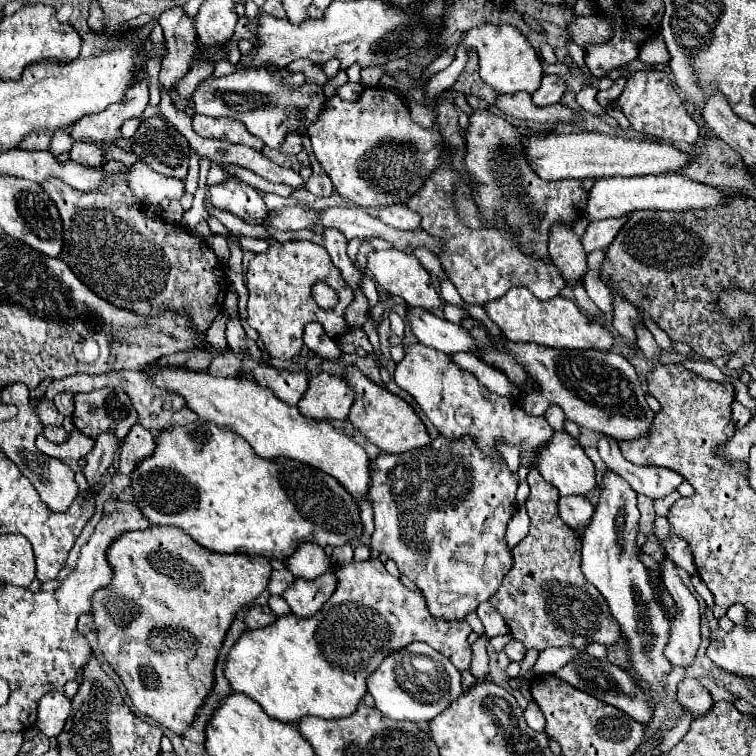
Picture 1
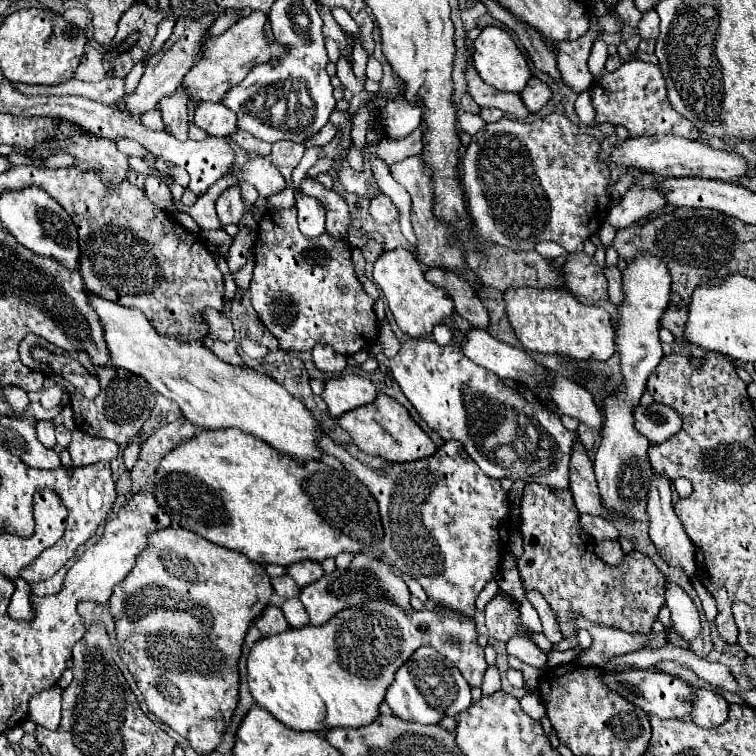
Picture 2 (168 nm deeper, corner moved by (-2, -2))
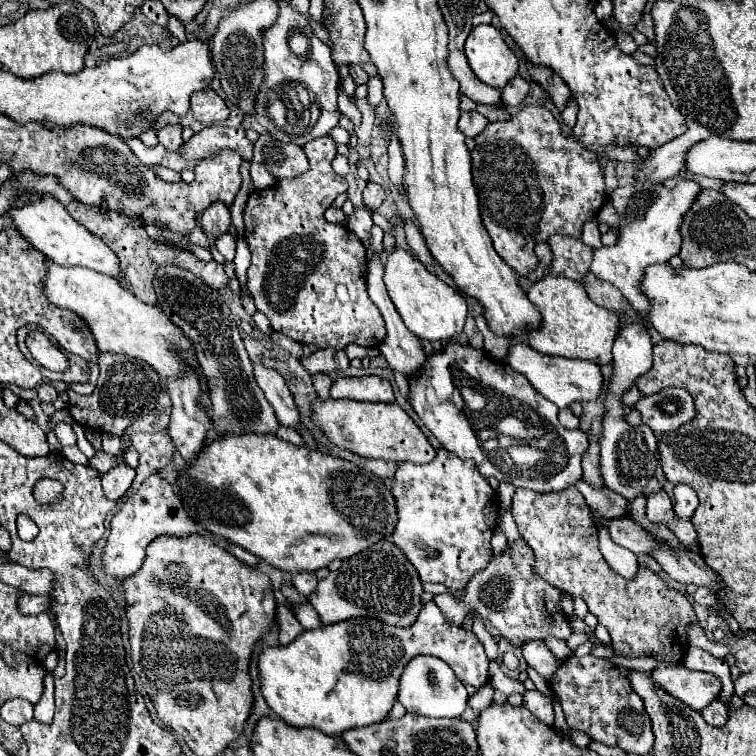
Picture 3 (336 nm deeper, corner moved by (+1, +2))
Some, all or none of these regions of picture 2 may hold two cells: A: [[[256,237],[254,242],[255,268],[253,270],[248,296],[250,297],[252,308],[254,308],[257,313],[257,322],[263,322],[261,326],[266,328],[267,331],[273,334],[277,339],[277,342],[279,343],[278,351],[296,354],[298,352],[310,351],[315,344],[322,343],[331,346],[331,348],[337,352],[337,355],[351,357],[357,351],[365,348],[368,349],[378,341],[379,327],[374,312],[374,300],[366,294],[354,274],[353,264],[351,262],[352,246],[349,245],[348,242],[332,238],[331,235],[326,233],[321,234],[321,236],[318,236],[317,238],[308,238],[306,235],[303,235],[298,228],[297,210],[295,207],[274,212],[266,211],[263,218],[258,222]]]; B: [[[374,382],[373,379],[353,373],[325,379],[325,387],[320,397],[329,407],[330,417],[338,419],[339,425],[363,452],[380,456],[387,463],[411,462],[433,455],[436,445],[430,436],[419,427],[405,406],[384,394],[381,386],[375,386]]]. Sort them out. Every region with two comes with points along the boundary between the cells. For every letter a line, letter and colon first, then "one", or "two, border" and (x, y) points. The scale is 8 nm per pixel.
A: one
B: two, border (380, 389), (370, 402), (346, 411), (338, 419)

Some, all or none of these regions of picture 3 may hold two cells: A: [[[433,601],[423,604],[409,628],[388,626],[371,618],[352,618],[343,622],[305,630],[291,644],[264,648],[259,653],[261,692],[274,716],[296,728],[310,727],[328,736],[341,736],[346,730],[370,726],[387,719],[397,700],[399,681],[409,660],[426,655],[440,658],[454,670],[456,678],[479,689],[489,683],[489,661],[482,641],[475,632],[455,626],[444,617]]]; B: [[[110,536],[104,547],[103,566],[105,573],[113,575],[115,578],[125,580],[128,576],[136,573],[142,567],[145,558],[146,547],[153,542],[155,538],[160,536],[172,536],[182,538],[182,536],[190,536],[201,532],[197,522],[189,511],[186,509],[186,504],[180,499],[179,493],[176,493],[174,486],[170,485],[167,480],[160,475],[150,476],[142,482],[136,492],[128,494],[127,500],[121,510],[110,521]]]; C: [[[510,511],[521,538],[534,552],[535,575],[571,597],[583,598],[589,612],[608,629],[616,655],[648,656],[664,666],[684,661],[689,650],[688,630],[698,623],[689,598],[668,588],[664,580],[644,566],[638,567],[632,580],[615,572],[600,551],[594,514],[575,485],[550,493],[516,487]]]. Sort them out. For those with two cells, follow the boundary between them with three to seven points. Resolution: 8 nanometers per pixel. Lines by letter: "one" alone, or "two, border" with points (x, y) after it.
A: one
B: one
C: one

